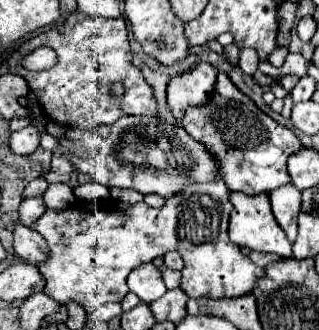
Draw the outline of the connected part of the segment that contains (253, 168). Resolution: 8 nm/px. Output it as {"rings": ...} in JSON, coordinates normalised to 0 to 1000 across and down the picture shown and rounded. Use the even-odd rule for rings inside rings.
{"rings":[[[687,221],[661,306],[599,330],[561,379],[574,379],[605,421],[643,433],[649,452],[687,482],[693,524],[718,579],[806,591],[918,555],[900,524],[900,482],[950,445],[944,427],[912,391],[831,348],[768,282],[755,282],[724,252],[705,221]]]}

